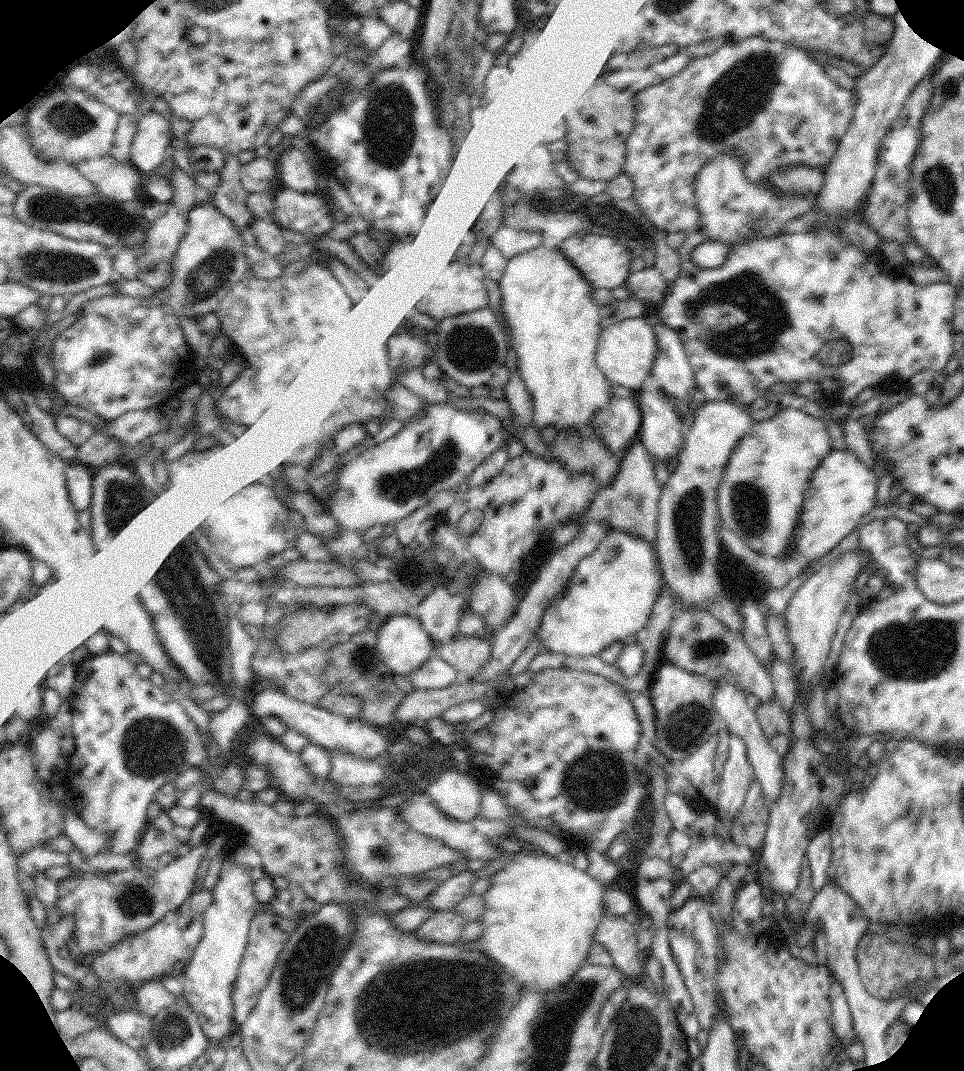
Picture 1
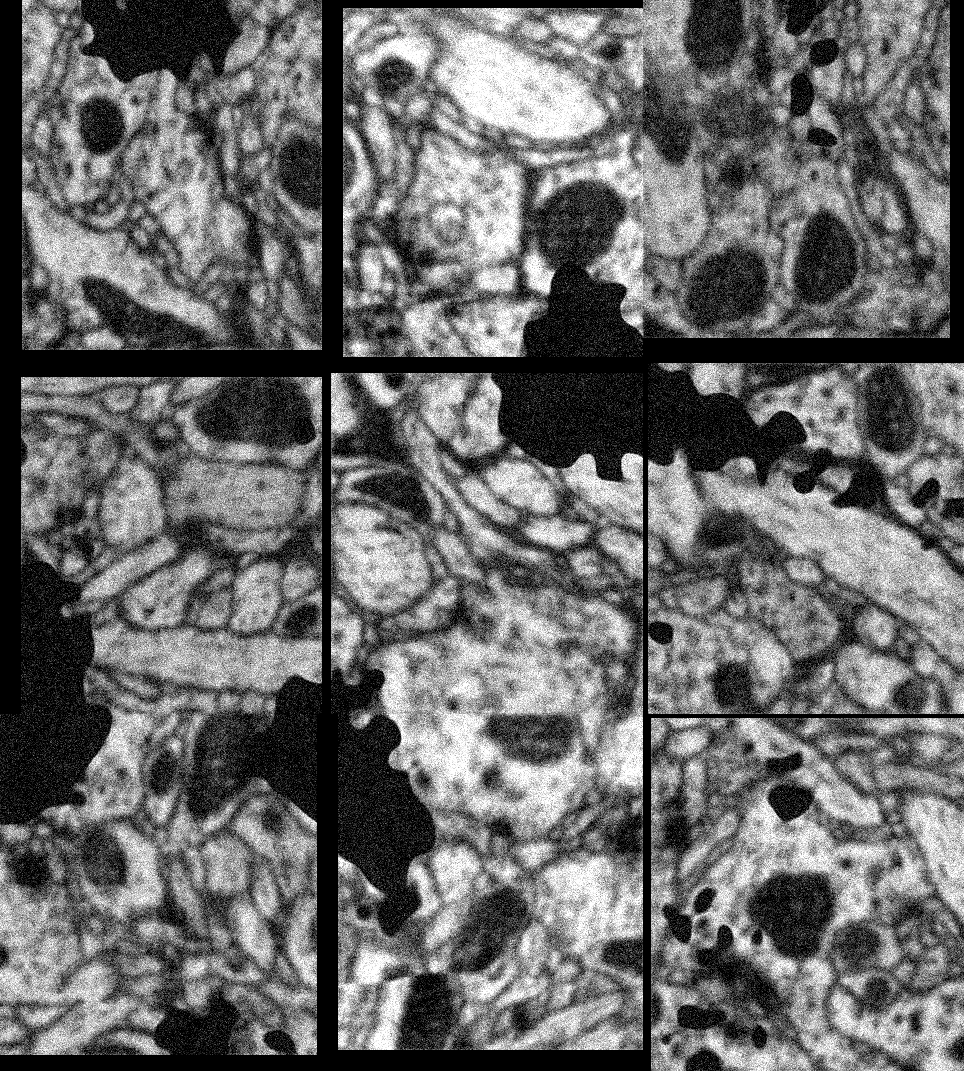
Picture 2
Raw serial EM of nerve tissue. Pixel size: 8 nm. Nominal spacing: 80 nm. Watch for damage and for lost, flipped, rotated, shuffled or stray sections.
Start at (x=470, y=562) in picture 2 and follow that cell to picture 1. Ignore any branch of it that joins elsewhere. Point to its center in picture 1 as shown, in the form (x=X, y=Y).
(x=687, y=548)

